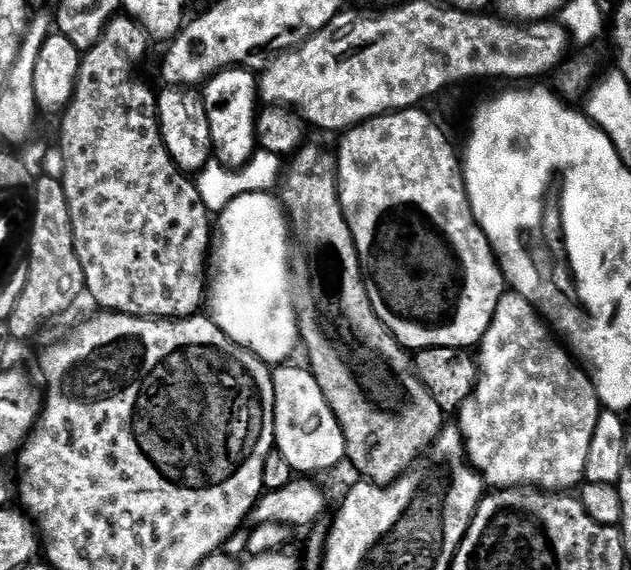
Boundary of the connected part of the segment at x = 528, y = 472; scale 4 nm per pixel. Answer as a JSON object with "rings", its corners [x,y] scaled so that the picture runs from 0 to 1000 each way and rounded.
{"rings":[[[815,511],[805,512],[791,528],[789,546],[784,551],[784,565],[778,568],[778,579],[764,595],[762,611],[756,619],[756,630],[764,640],[765,649],[750,691],[753,726],[748,728],[746,740],[737,746],[737,753],[750,768],[751,786],[753,781],[759,786],[759,809],[756,807],[756,816],[769,835],[770,849],[778,854],[840,851],[868,861],[910,860],[910,851],[914,849],[913,853],[916,853],[929,839],[927,812],[933,812],[933,777],[940,777],[940,756],[946,756],[946,735],[952,723],[949,695],[943,684],[941,672],[937,668],[932,649],[887,604],[881,586],[870,575],[868,565],[862,561],[854,544],[846,535],[840,535],[826,516]]]}

